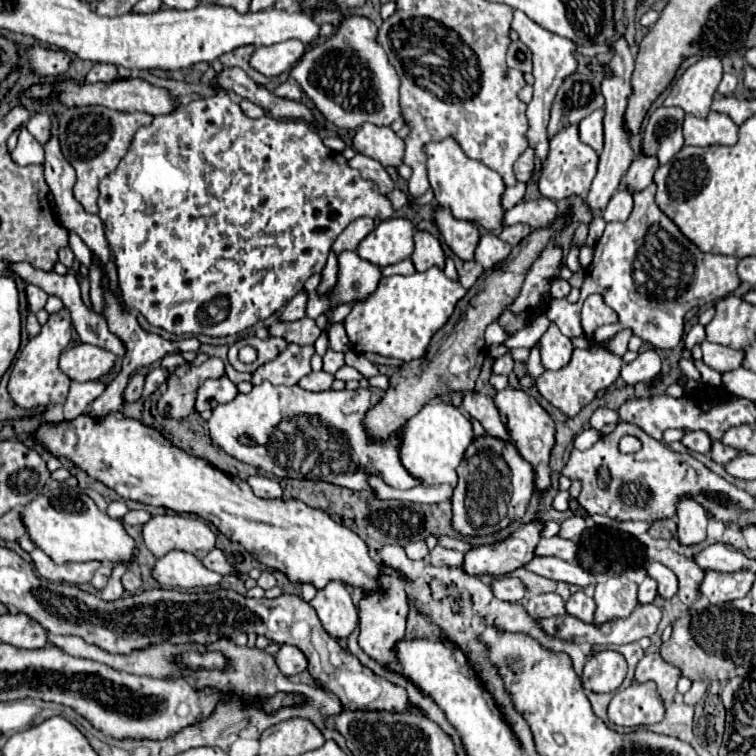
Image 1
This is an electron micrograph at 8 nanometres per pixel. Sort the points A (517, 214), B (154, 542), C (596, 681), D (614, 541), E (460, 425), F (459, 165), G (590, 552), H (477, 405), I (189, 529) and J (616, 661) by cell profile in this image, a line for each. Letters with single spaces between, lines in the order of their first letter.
A
B I
C J
D G
E
F
H

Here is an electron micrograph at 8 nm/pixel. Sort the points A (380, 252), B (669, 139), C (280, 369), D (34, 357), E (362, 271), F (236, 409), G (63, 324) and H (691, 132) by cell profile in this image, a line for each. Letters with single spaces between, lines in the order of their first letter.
A
B
C
D G
E
F
H

